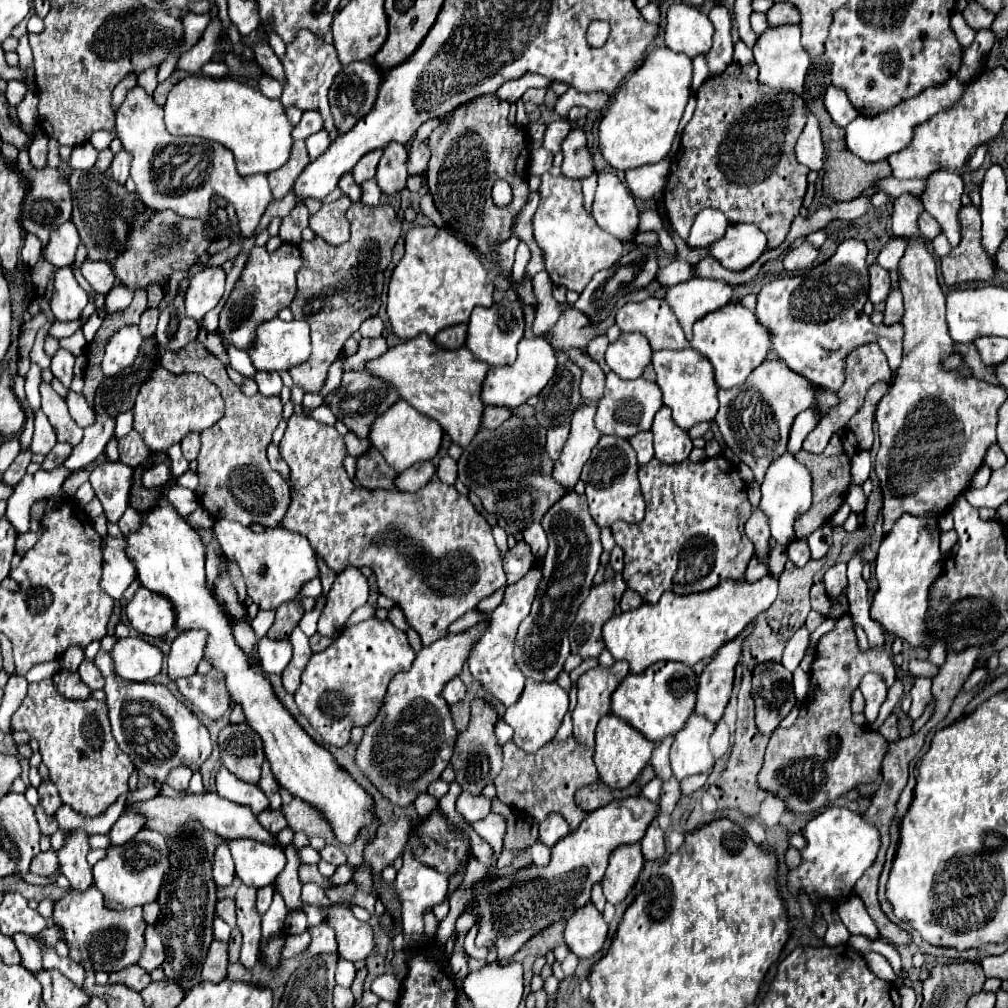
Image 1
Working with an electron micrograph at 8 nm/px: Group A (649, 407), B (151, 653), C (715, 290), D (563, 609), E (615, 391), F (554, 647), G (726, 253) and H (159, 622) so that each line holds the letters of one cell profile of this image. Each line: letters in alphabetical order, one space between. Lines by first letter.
A E
B
C
D F
G
H

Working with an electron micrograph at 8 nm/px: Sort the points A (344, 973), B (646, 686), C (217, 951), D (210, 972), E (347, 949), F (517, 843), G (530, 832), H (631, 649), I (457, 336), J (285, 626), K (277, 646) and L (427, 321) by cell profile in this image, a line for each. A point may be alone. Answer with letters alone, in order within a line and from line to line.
A
B
C D
E
F G
H
I
J
K
L

